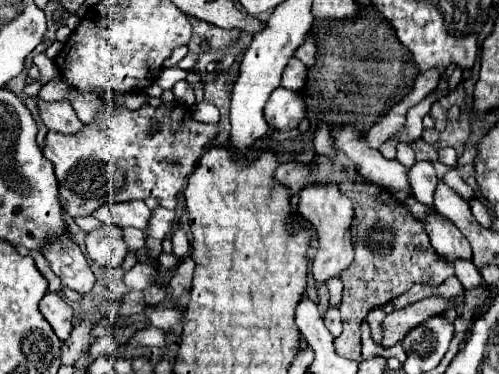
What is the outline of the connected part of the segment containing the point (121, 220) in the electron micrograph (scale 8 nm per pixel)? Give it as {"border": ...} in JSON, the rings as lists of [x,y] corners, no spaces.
{"border":[[[135,200],[135,202],[123,202],[123,204],[105,204],[103,210],[109,212],[109,222],[125,228],[125,226],[133,226],[139,230],[147,228],[151,210],[145,206],[143,200]]]}

